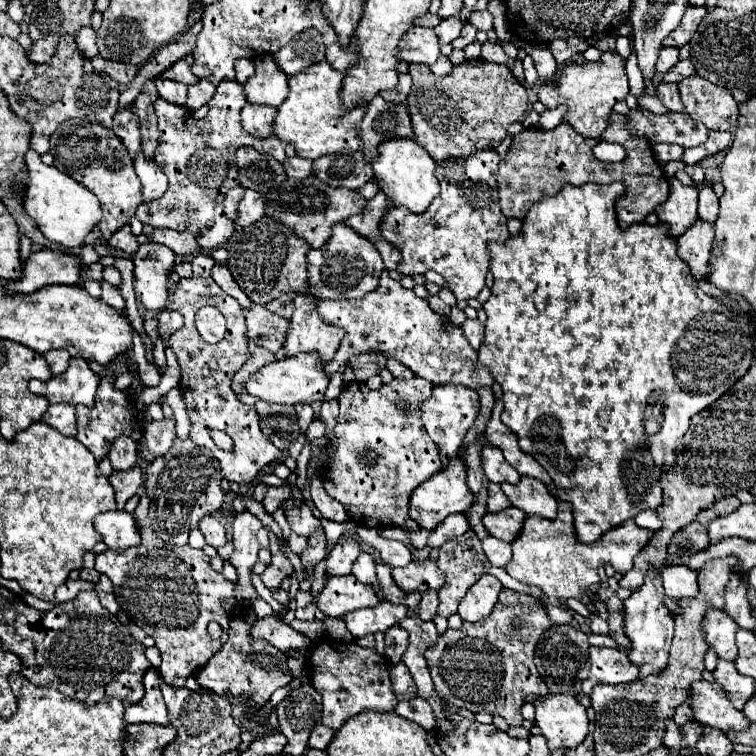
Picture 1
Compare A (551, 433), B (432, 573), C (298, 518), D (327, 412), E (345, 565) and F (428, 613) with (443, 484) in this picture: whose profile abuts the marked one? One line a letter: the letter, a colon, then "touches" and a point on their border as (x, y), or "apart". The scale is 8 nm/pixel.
A: apart
B: apart
C: apart
D: apart
E: apart
F: apart

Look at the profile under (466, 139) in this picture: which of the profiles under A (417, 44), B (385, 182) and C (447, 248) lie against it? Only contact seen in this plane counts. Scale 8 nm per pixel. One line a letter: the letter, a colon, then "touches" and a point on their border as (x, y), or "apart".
A: touches (419, 63)
B: touches (425, 150)
C: touches (465, 155)

